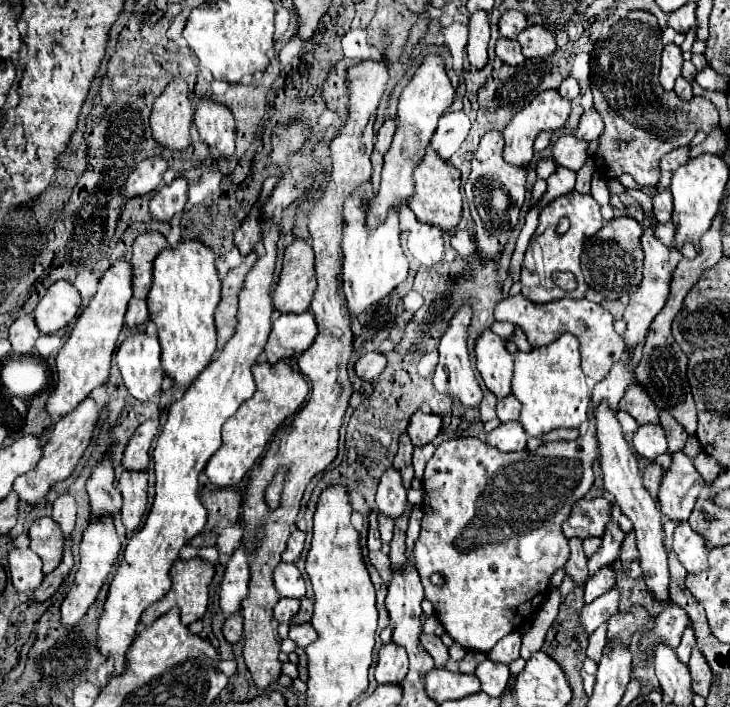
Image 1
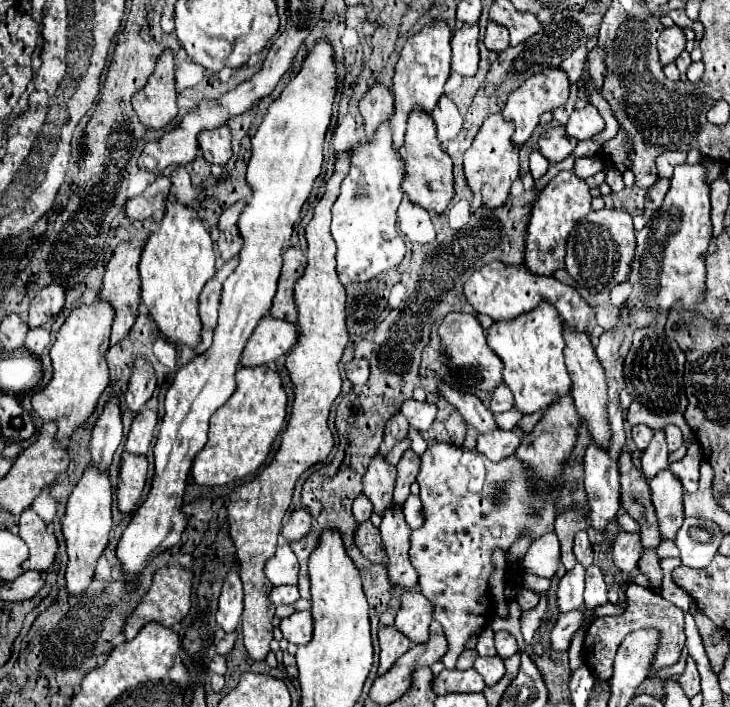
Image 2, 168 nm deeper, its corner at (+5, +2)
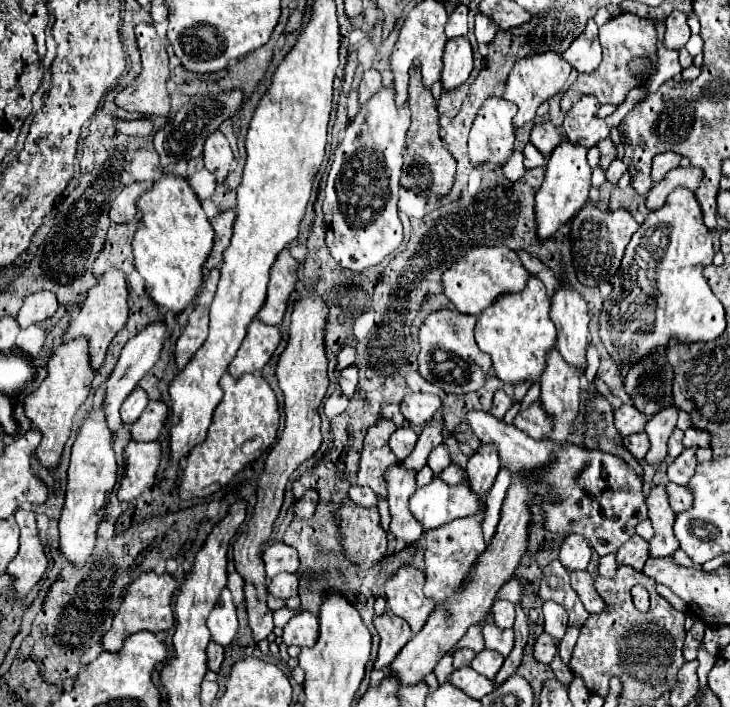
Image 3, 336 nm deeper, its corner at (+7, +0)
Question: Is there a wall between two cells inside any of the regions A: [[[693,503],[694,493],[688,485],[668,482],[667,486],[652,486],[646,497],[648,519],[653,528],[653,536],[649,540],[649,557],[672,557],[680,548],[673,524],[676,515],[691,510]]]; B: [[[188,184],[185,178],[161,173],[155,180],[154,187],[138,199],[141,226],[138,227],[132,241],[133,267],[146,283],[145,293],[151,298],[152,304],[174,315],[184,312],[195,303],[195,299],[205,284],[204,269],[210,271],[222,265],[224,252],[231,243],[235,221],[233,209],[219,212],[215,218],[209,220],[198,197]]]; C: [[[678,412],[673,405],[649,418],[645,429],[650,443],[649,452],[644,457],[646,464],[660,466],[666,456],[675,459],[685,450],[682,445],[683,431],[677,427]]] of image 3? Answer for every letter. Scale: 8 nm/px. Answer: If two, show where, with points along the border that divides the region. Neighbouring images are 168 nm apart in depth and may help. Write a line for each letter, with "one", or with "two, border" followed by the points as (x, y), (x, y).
A: two, border (666, 486), (669, 505), (676, 514)
B: two, border (209, 220), (214, 234), (209, 256), (204, 263), (205, 267)
C: two, border (677, 427), (667, 439), (666, 449), (668, 455)

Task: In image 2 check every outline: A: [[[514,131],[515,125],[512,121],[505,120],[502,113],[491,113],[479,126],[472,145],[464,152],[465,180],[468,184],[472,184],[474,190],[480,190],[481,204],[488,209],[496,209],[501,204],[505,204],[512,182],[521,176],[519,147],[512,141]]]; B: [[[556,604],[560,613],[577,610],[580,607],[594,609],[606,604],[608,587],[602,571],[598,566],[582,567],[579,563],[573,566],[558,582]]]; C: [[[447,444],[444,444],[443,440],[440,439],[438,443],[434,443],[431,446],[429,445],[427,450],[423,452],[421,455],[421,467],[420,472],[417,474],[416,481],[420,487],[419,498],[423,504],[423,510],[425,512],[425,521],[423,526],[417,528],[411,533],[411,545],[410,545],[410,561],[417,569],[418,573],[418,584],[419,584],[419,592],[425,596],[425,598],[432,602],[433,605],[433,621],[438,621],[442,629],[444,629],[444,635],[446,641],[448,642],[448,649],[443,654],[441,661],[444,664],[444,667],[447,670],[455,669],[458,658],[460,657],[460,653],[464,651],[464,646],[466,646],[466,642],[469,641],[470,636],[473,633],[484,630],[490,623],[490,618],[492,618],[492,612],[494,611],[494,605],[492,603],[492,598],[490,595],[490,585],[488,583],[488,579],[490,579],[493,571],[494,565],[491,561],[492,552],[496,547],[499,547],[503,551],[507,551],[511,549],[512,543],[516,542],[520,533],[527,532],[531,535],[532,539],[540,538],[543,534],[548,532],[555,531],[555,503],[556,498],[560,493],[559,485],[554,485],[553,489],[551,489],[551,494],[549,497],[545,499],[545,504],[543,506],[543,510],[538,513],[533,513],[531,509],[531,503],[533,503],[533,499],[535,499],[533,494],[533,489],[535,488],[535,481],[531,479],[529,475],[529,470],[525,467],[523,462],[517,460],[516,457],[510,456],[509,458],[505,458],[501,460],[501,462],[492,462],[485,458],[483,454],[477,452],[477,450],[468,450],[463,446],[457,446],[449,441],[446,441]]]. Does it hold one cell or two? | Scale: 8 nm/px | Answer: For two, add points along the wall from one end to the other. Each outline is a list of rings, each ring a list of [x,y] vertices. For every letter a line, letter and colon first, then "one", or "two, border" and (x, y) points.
A: one
B: two, border (585, 569), (582, 593), (583, 606)
C: one

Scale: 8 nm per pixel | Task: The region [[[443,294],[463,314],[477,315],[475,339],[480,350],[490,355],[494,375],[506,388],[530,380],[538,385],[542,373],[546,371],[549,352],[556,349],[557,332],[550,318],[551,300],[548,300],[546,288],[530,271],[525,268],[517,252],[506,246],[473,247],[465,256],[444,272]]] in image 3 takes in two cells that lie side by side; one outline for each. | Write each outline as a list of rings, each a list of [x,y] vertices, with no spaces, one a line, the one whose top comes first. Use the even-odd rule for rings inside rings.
[[[506,246],[473,247],[444,272],[443,294],[458,312],[479,315],[497,303],[501,296],[518,295],[522,292],[532,275],[522,264],[518,253]]]
[[[532,275],[529,283],[518,295],[505,295],[497,303],[477,315],[475,339],[480,350],[490,355],[494,375],[506,388],[530,380],[538,385],[542,373],[546,371],[549,352],[556,349],[557,332],[554,321],[550,318],[551,300],[548,300],[546,288]]]

